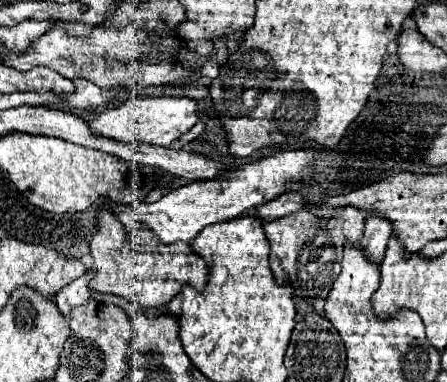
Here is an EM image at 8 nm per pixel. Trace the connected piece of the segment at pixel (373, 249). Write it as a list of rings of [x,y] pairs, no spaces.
[[[369,213],[367,215],[365,233],[363,233],[359,245],[365,249],[367,257],[373,263],[381,263],[391,231],[393,231],[393,223],[387,217],[381,217],[379,213]]]

